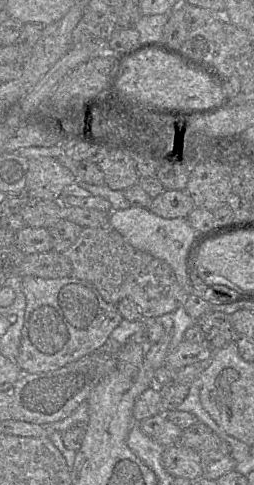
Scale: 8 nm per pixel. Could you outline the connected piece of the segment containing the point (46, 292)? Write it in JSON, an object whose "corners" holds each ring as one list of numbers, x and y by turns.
{"corners":[[26,275,22,277,22,291,26,297,26,309,24,315,24,324,22,328,19,353,16,358,16,363,23,373,43,373,53,371,94,352,106,343,112,331,124,319,120,312,117,310,116,305,107,303,92,283,78,279,73,276,45,279,36,276]]}

